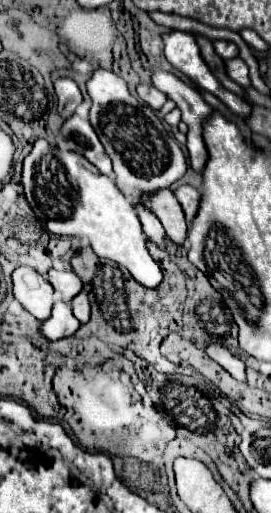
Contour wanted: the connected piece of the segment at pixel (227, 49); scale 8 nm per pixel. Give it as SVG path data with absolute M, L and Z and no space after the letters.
M215 41L215 51L217 51L217 55L223 57L225 61L227 61L227 59L233 59L233 57L239 55L237 45L231 43L231 41Z

